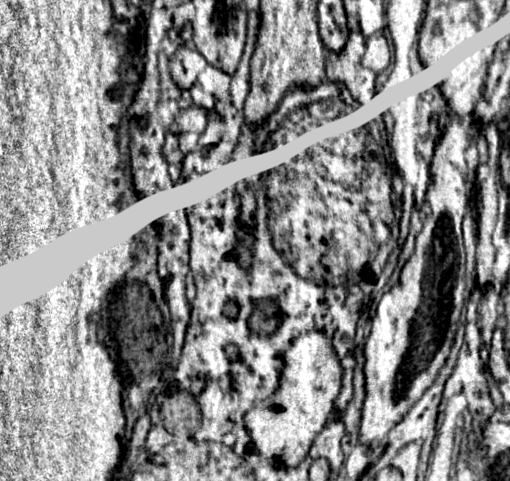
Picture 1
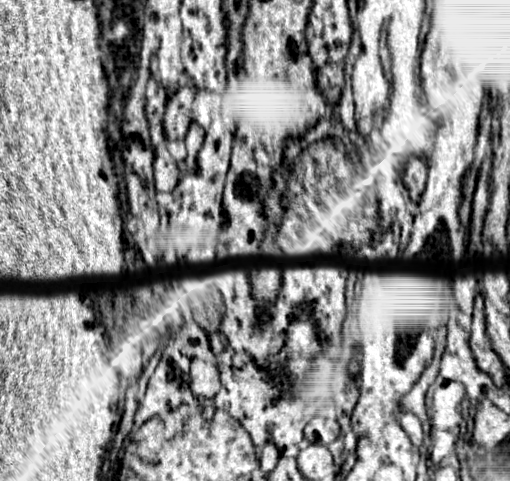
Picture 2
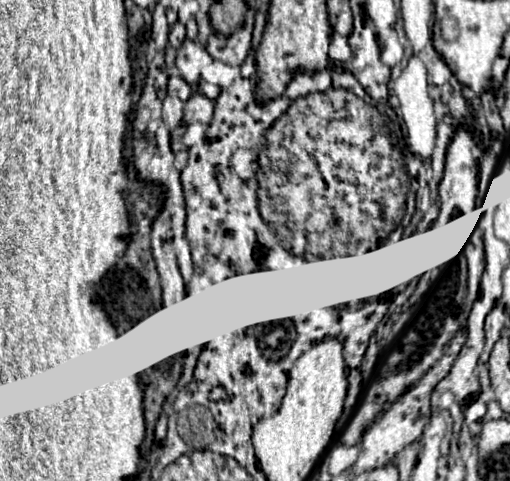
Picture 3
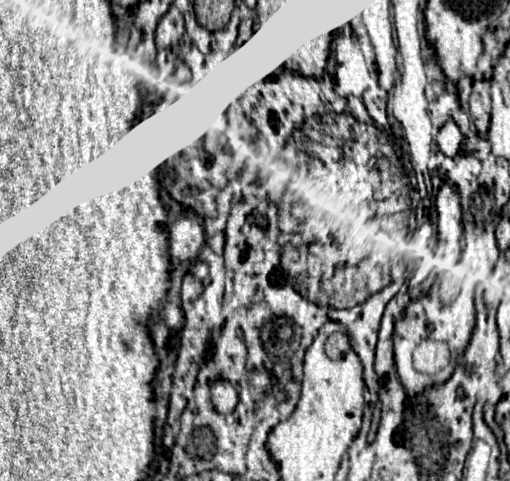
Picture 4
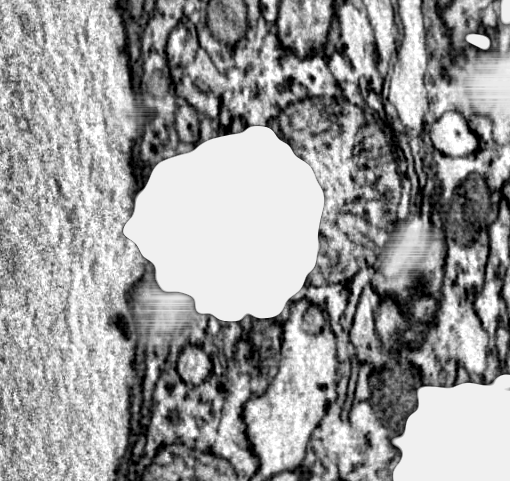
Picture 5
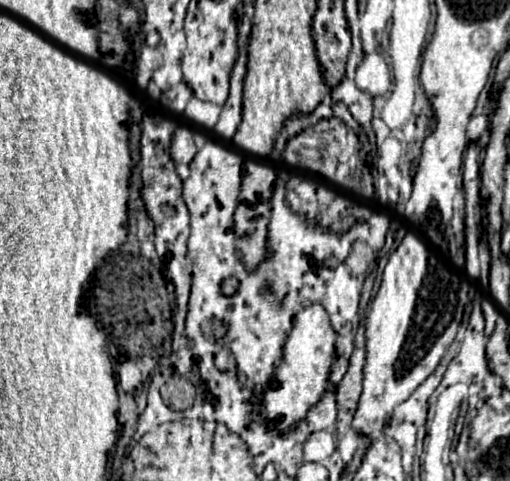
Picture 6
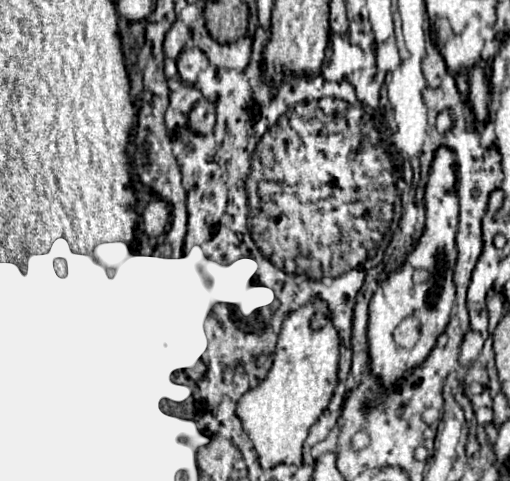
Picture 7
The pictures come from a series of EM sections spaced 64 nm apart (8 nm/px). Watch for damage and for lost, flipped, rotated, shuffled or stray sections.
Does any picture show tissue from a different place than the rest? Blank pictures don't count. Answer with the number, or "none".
none

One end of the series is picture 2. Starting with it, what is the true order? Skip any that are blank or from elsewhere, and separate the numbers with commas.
2, 6, 1, 3, 7, 4, 5

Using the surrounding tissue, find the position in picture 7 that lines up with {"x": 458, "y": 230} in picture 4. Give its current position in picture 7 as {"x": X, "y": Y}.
{"x": 450, "y": 221}

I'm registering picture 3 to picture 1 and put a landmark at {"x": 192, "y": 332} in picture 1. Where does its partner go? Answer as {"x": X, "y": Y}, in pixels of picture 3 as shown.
{"x": 209, "y": 350}

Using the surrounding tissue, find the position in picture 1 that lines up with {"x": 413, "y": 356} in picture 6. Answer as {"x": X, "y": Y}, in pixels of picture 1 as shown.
{"x": 408, "y": 377}

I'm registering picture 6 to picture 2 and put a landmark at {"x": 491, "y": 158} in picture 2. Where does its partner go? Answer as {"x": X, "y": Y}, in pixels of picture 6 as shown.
{"x": 481, "y": 148}

